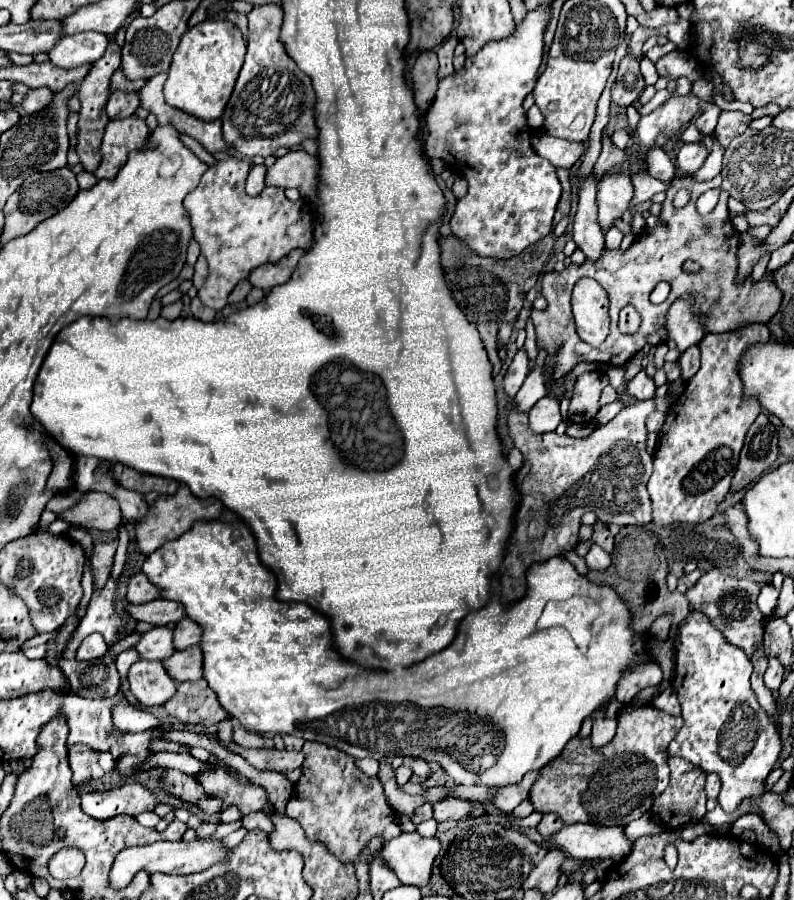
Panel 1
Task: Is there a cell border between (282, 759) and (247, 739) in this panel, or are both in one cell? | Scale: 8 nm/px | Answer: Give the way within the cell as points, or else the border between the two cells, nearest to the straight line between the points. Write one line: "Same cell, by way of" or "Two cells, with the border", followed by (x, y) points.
Two cells, with the border (232, 741), (234, 741), (236, 744), (239, 744), (240, 746), (243, 746), (244, 748), (275, 748)

